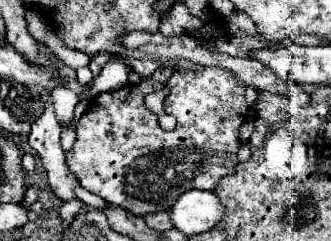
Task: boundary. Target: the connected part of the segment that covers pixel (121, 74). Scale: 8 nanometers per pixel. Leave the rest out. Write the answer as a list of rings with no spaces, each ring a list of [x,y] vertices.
[[[108,61],[108,65],[104,65],[104,69],[94,77],[94,81],[90,85],[90,91],[88,91],[88,97],[94,99],[102,91],[112,91],[120,85],[126,85],[128,71],[130,71],[128,65],[124,65],[120,61]]]

